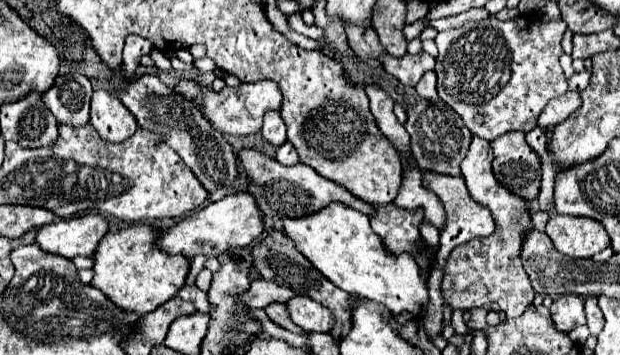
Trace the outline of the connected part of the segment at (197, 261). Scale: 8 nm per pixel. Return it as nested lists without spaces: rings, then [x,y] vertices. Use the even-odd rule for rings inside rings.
[[[200,254],[200,256],[196,256],[191,260],[190,272],[188,273],[186,279],[186,285],[194,285],[196,276],[199,274],[201,270],[203,270],[204,262],[206,262],[208,258],[210,258],[210,256],[202,256],[202,254]]]

